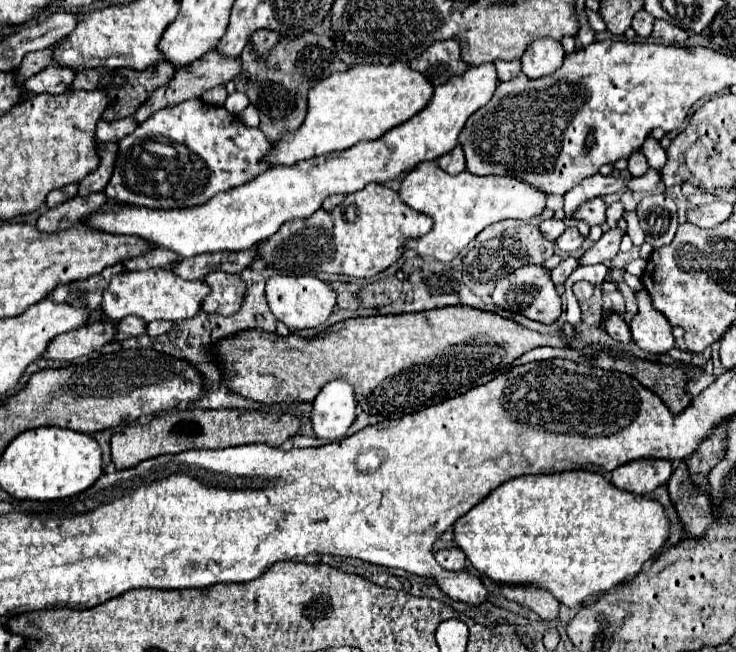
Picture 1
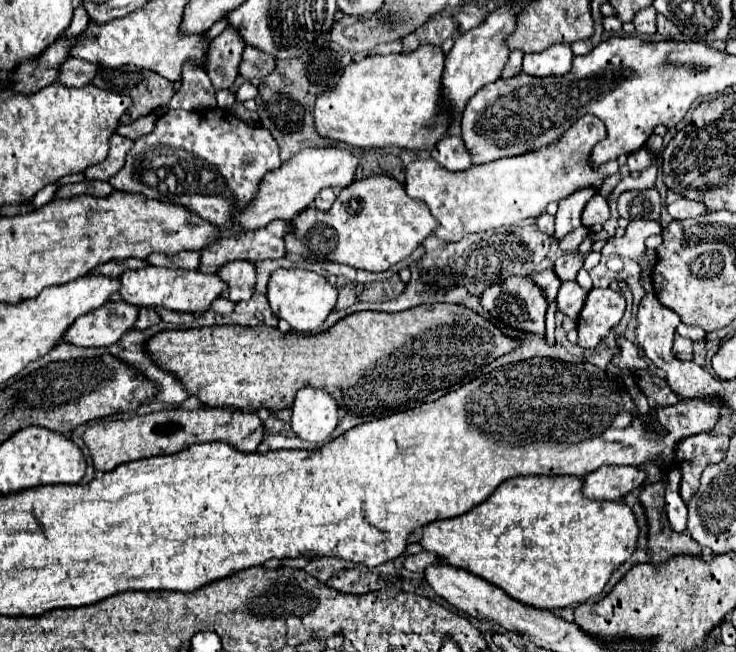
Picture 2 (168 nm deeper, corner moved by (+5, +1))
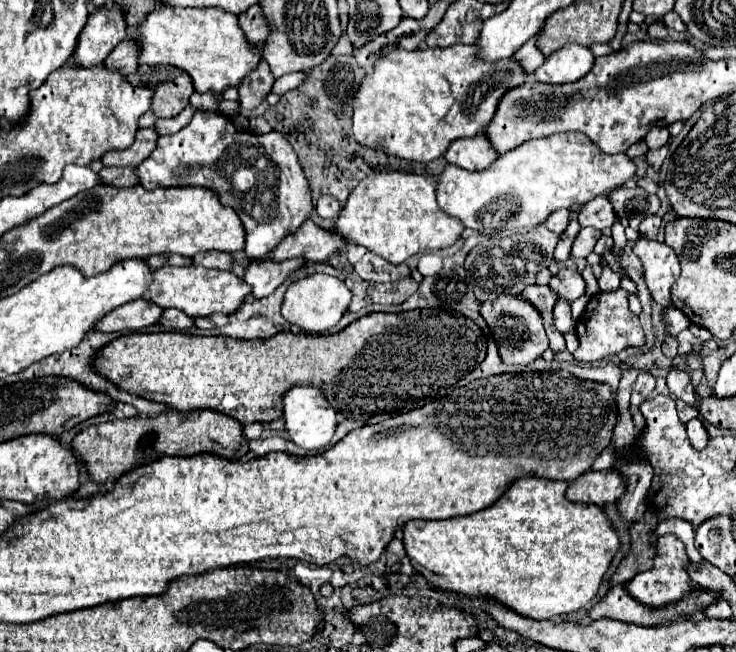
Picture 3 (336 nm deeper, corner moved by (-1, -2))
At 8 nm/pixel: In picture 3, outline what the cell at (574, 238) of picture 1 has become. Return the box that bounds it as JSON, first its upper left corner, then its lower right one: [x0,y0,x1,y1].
[572,228,602,258]

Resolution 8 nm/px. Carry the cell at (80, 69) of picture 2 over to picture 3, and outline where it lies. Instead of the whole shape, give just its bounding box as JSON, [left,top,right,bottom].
[106,36,140,74]

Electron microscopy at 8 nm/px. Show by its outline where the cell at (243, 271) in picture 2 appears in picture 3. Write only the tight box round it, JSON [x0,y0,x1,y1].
[244,258,308,298]

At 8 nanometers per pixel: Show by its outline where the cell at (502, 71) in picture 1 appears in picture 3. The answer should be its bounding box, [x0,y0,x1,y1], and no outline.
[514,34,546,74]

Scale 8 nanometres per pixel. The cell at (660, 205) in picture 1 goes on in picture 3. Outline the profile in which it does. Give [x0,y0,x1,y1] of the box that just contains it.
[608,188,660,218]

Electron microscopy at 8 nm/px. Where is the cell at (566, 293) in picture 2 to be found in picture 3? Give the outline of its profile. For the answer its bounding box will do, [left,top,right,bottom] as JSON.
[554,302,574,334]

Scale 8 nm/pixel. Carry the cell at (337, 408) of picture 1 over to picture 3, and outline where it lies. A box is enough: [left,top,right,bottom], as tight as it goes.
[282,386,336,450]

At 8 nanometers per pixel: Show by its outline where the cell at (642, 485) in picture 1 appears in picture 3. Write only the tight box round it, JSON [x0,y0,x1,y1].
[566,470,624,506]

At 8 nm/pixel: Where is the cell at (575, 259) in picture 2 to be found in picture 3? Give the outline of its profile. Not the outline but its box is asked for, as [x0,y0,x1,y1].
[548,268,584,302]

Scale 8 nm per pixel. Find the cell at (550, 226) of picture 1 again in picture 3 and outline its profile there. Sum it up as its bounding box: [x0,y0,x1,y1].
[546,210,570,234]

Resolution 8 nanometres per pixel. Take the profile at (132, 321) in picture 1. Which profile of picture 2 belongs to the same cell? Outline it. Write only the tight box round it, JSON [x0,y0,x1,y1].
[134,309,156,329]

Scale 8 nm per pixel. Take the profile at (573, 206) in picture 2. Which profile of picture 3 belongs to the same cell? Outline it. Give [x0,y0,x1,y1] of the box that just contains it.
[554,218,580,262]

